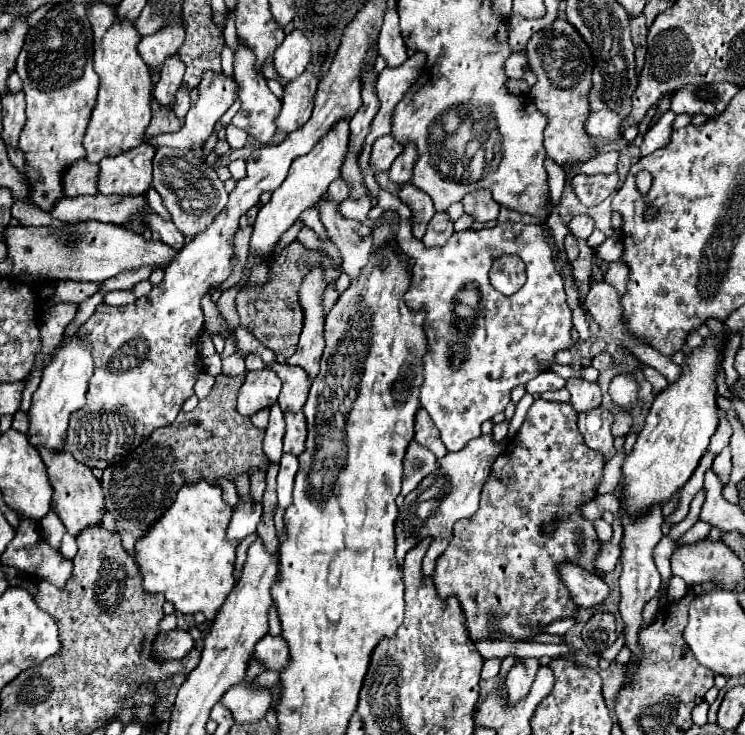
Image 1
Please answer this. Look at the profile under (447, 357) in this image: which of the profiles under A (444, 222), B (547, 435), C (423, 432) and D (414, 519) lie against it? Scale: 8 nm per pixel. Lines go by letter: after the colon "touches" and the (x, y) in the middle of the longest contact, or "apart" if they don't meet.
A: touches (436, 246)
B: apart
C: touches (436, 427)
D: touches (464, 446)

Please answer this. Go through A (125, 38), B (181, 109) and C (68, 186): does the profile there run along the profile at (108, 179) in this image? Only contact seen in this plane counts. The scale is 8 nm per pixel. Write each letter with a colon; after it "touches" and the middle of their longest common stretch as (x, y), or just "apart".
A: touches (123, 152)
B: apart
C: touches (96, 178)

